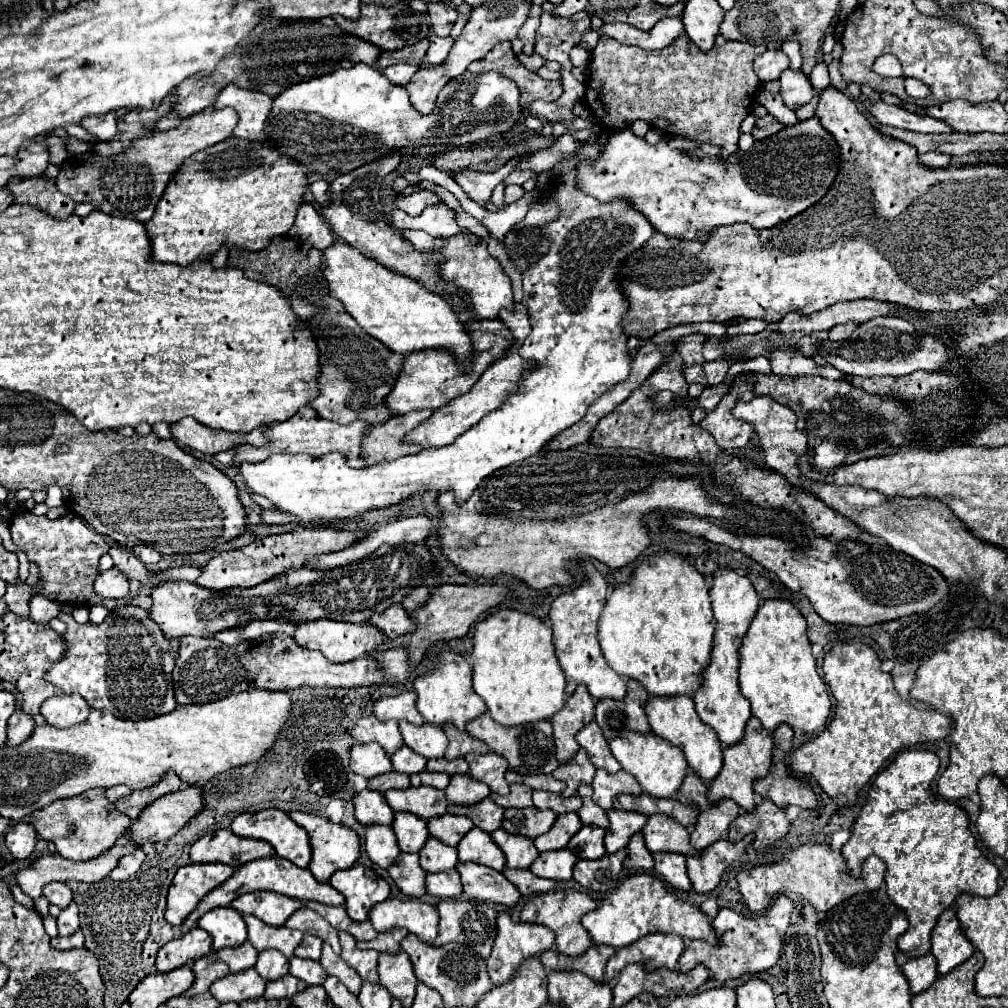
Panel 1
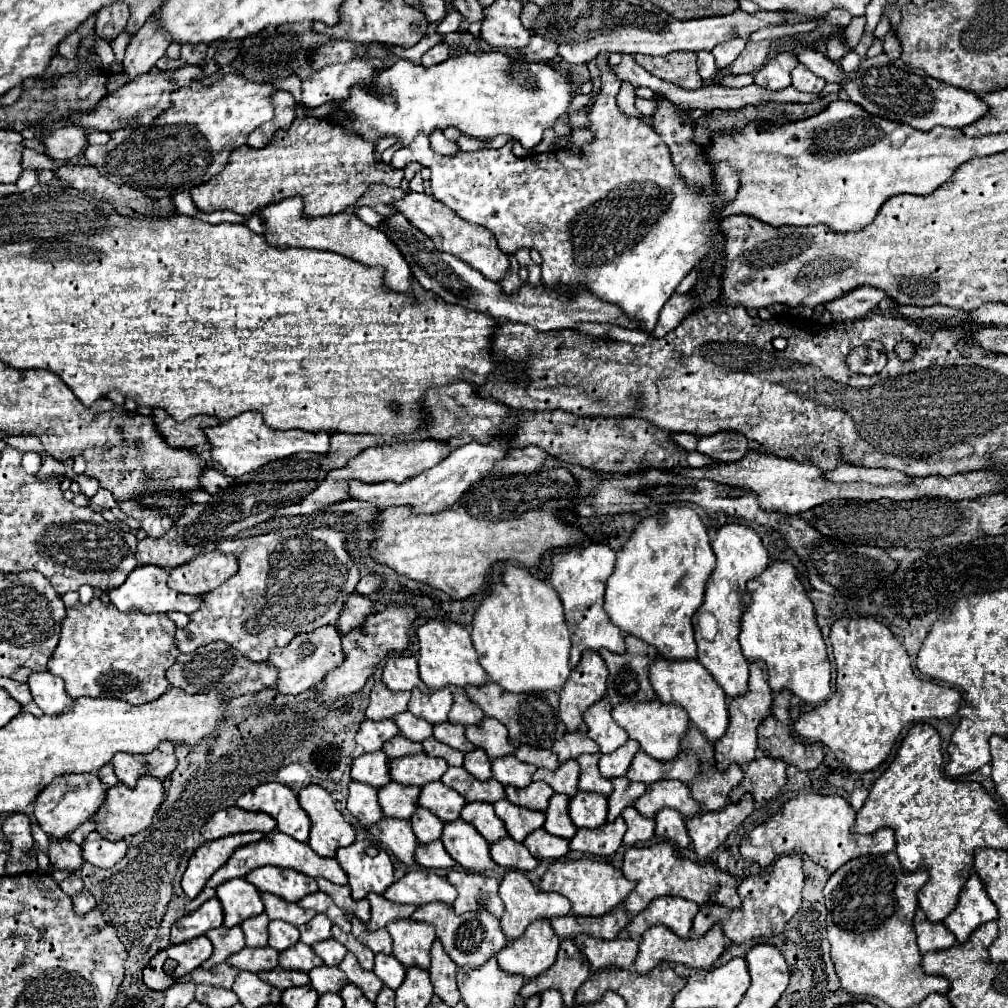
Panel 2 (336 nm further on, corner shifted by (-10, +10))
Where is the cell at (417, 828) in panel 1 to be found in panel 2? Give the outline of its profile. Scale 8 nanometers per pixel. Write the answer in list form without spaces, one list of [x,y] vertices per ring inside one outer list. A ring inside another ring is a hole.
[[[392,780],[378,790],[378,802],[386,816],[410,820],[410,814],[414,814],[414,810],[418,808],[418,794],[418,786],[404,786]]]

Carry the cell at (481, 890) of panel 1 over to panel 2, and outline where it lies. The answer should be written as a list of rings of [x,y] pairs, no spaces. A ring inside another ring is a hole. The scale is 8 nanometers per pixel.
[[[462,818],[446,822],[442,832],[442,844],[448,854],[466,870],[482,872],[494,868],[494,860],[490,858],[488,842]]]

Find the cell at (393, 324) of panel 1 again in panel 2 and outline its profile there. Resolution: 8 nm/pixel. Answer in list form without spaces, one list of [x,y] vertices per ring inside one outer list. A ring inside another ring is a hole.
[[[298,196],[280,200],[272,206],[266,206],[258,212],[258,216],[264,222],[264,236],[266,242],[274,248],[318,248],[336,252],[342,256],[348,256],[352,260],[358,260],[366,266],[384,266],[386,268],[386,286],[396,292],[408,292],[410,290],[410,266],[406,264],[400,250],[394,246],[394,242],[378,228],[372,228],[364,224],[354,212],[340,212],[334,216],[316,216],[308,218],[304,214],[304,202]]]

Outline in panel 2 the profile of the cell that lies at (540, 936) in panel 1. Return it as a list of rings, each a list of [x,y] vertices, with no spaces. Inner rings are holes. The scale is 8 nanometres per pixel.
[[[510,870],[504,880],[500,882],[500,898],[504,900],[504,914],[500,918],[502,922],[502,932],[506,934],[506,938],[514,940],[520,938],[522,932],[526,930],[526,926],[538,918],[554,918],[554,916],[566,916],[570,914],[570,902],[556,892],[540,892],[532,886],[532,882],[518,870]]]

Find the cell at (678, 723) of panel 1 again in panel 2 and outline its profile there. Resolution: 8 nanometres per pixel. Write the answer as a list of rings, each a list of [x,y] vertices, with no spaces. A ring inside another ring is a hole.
[[[658,656],[650,664],[650,682],[658,700],[686,708],[690,720],[704,732],[710,742],[716,742],[728,728],[728,702],[720,684],[698,660],[668,660]]]

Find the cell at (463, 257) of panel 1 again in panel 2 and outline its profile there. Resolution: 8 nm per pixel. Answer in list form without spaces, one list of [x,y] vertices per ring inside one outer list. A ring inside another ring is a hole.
[[[408,192],[404,198],[396,200],[396,202],[392,204],[392,208],[394,208],[396,214],[406,216],[406,220],[408,220],[414,228],[418,228],[422,234],[426,234],[426,236],[434,242],[436,250],[448,252],[448,254],[460,258],[462,262],[466,262],[466,264],[472,266],[474,270],[480,270],[488,280],[500,282],[502,276],[504,276],[504,272],[508,270],[508,266],[510,266],[508,256],[502,254],[502,250],[498,250],[496,238],[494,238],[484,226],[464,222],[454,210],[442,206],[442,202],[436,200],[434,196]]]

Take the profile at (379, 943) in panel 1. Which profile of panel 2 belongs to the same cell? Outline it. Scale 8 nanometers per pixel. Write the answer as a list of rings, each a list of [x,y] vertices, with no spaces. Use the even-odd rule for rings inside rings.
[[[368,894],[366,896],[372,906],[372,918],[366,924],[368,930],[378,930],[384,928],[388,922],[398,920],[398,918],[410,918],[410,914],[416,910],[412,904],[396,904],[386,900],[380,894]]]

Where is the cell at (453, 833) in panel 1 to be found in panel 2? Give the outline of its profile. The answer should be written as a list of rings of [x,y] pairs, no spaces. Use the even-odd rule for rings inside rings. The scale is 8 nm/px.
[[[428,782],[422,786],[418,804],[422,808],[428,808],[432,814],[436,814],[442,822],[452,822],[460,818],[460,810],[466,804],[466,800],[452,788],[438,782]]]

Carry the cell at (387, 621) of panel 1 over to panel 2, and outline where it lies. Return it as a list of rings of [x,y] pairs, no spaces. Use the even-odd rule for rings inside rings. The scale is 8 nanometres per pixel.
[[[350,594],[350,598],[346,600],[340,616],[338,616],[338,622],[334,624],[340,634],[346,634],[350,632],[352,628],[358,628],[366,616],[370,616],[374,612],[374,604],[372,600],[368,600],[366,596],[360,596],[360,594]]]

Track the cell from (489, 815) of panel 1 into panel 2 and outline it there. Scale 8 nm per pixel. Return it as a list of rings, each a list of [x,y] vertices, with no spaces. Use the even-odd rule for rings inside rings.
[[[450,766],[446,774],[442,776],[442,782],[454,788],[460,796],[464,796],[466,802],[490,802],[492,804],[506,796],[504,786],[496,778],[480,782],[472,774],[468,774],[466,768]]]

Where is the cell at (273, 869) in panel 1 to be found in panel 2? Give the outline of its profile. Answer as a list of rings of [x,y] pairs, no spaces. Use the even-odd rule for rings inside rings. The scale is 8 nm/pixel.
[[[274,830],[274,832],[266,834],[260,842],[246,844],[246,846],[238,848],[238,850],[230,856],[230,860],[228,860],[222,868],[218,868],[216,874],[206,882],[204,890],[202,890],[194,900],[188,900],[188,902],[186,902],[186,910],[188,910],[188,912],[194,912],[194,910],[200,908],[210,896],[216,896],[218,884],[222,884],[222,882],[226,882],[226,880],[232,880],[232,878],[238,878],[238,876],[246,876],[250,870],[260,868],[260,866],[266,866],[266,864],[270,864],[270,866],[280,866],[280,868],[294,868],[294,870],[298,870],[298,872],[302,872],[302,874],[306,874],[306,876],[312,876],[312,878],[322,876],[322,878],[326,878],[326,880],[330,880],[330,882],[334,882],[334,884],[342,884],[342,886],[348,884],[346,872],[342,870],[342,866],[338,864],[336,858],[318,856],[308,844],[296,842],[296,840],[290,838],[288,834],[282,834],[282,832]]]

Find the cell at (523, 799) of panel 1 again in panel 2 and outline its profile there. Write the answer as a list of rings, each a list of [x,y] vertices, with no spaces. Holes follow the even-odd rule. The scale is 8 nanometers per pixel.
[[[502,756],[502,758],[494,758],[492,760],[492,774],[498,782],[512,784],[516,788],[526,788],[532,782],[532,774],[534,774],[536,766],[534,764],[526,764],[520,762],[516,756]]]

